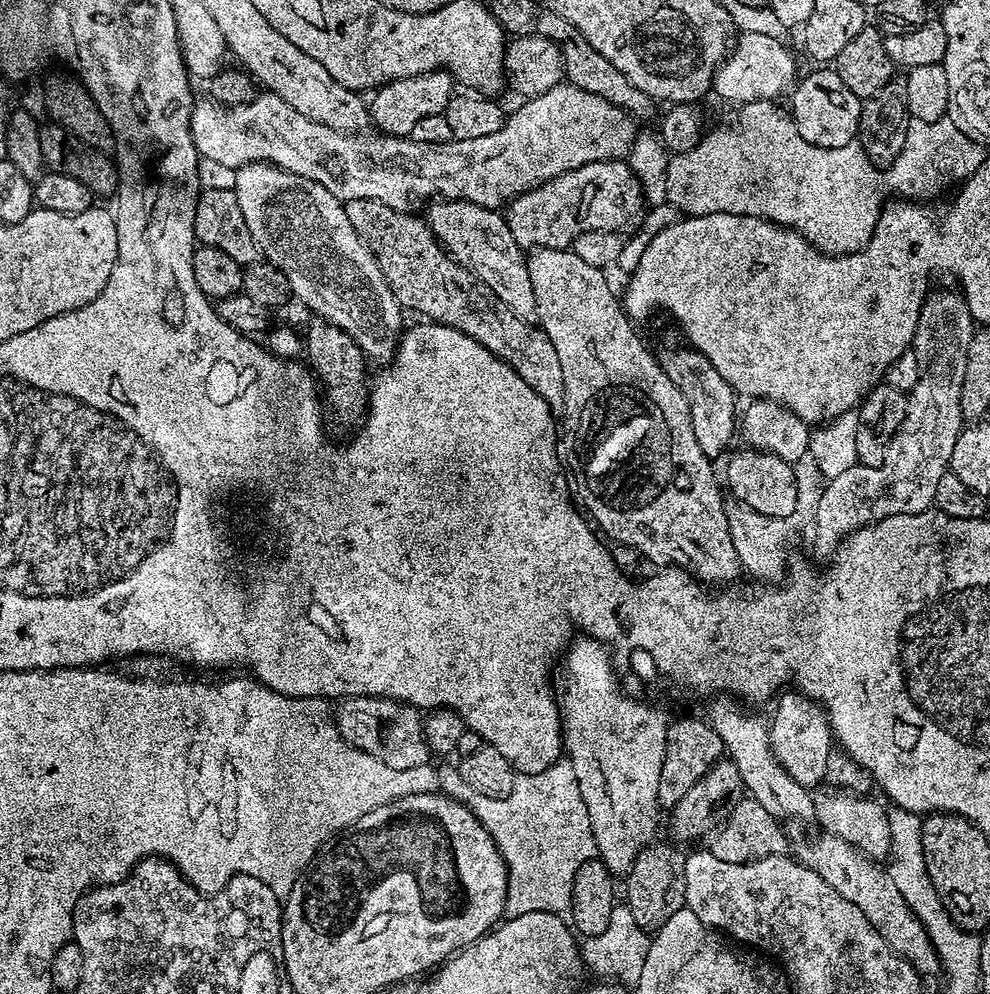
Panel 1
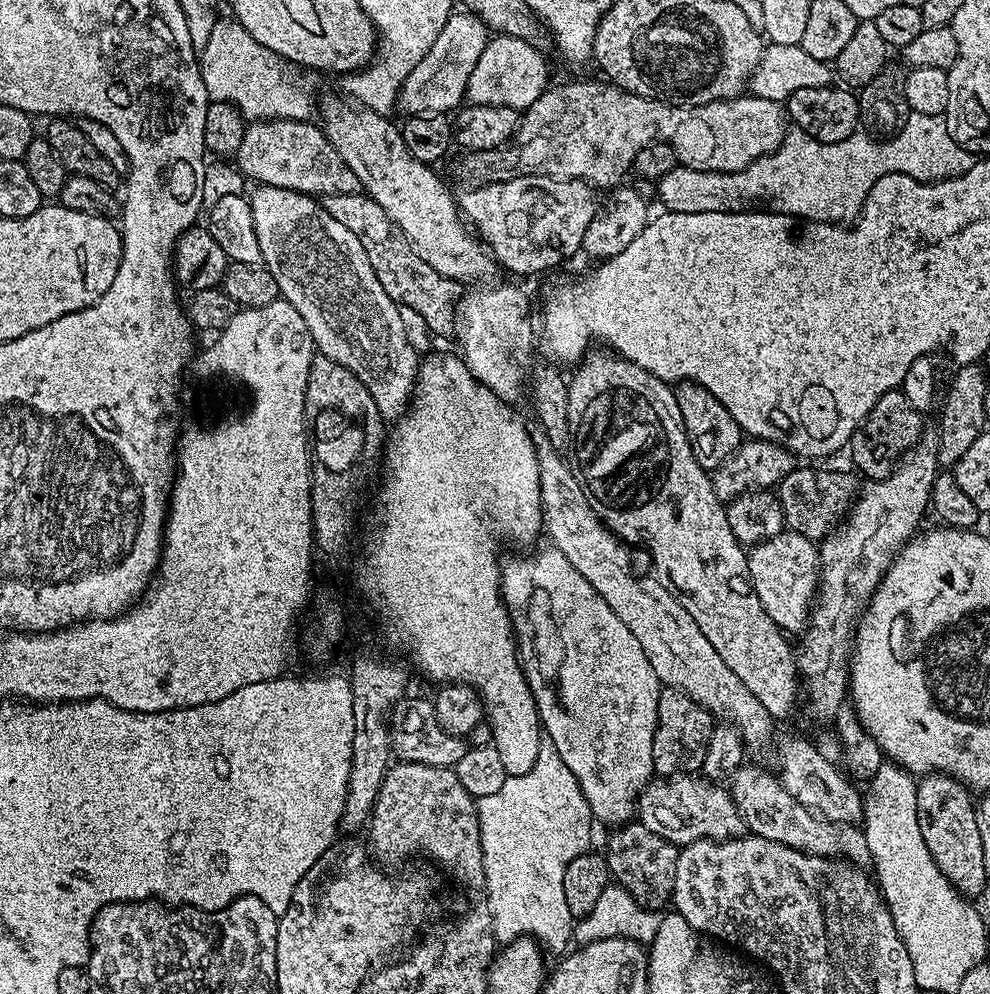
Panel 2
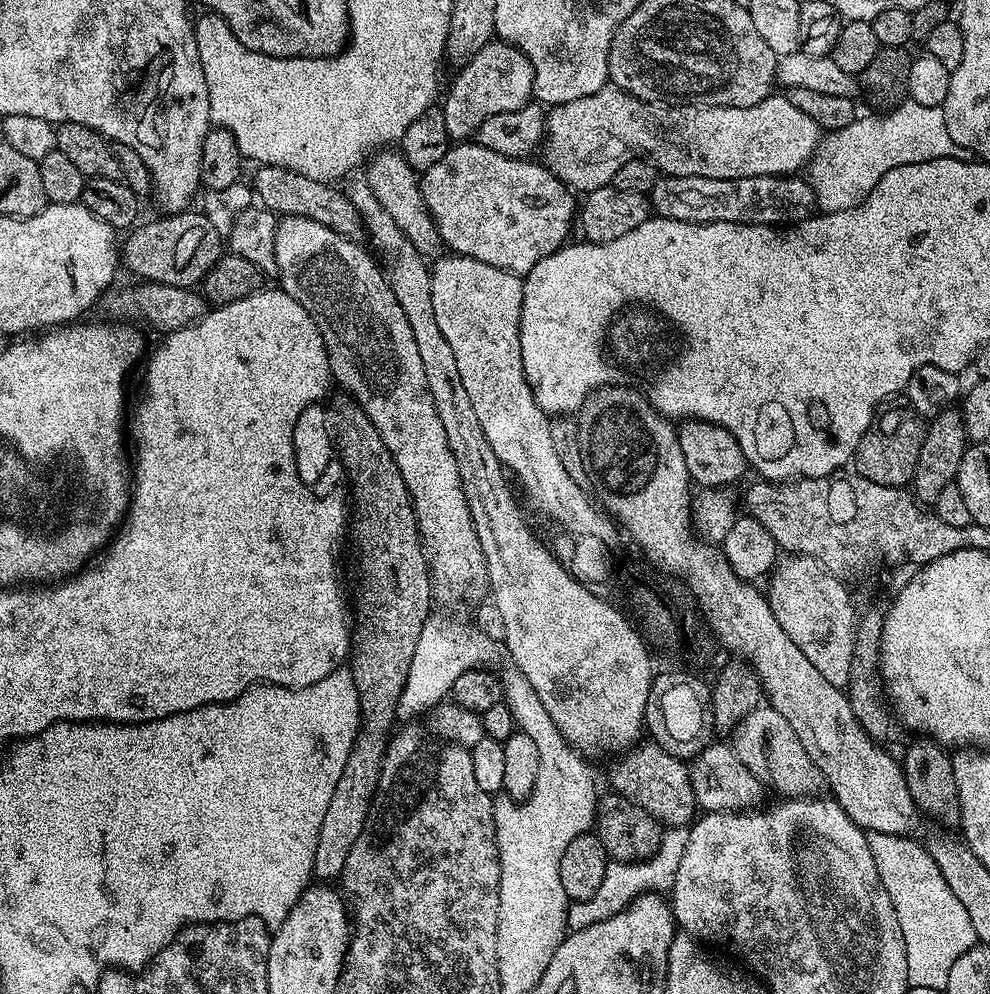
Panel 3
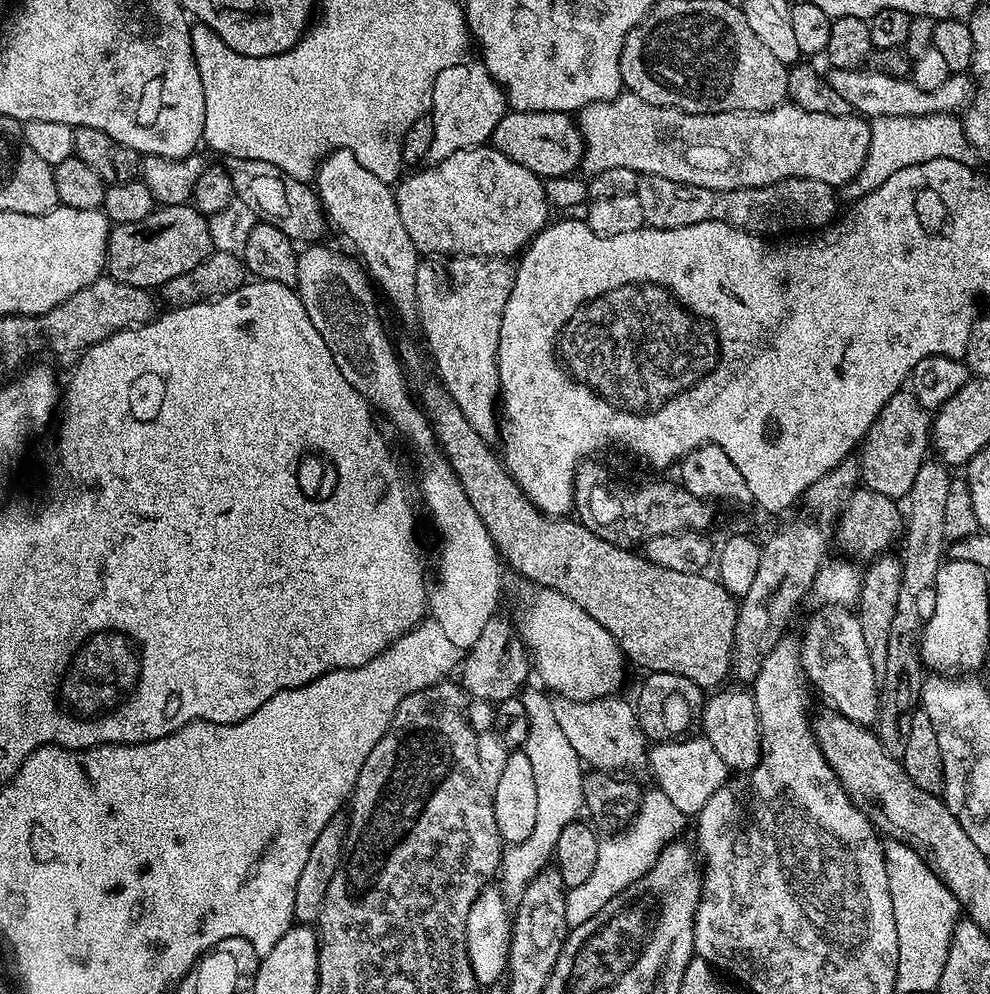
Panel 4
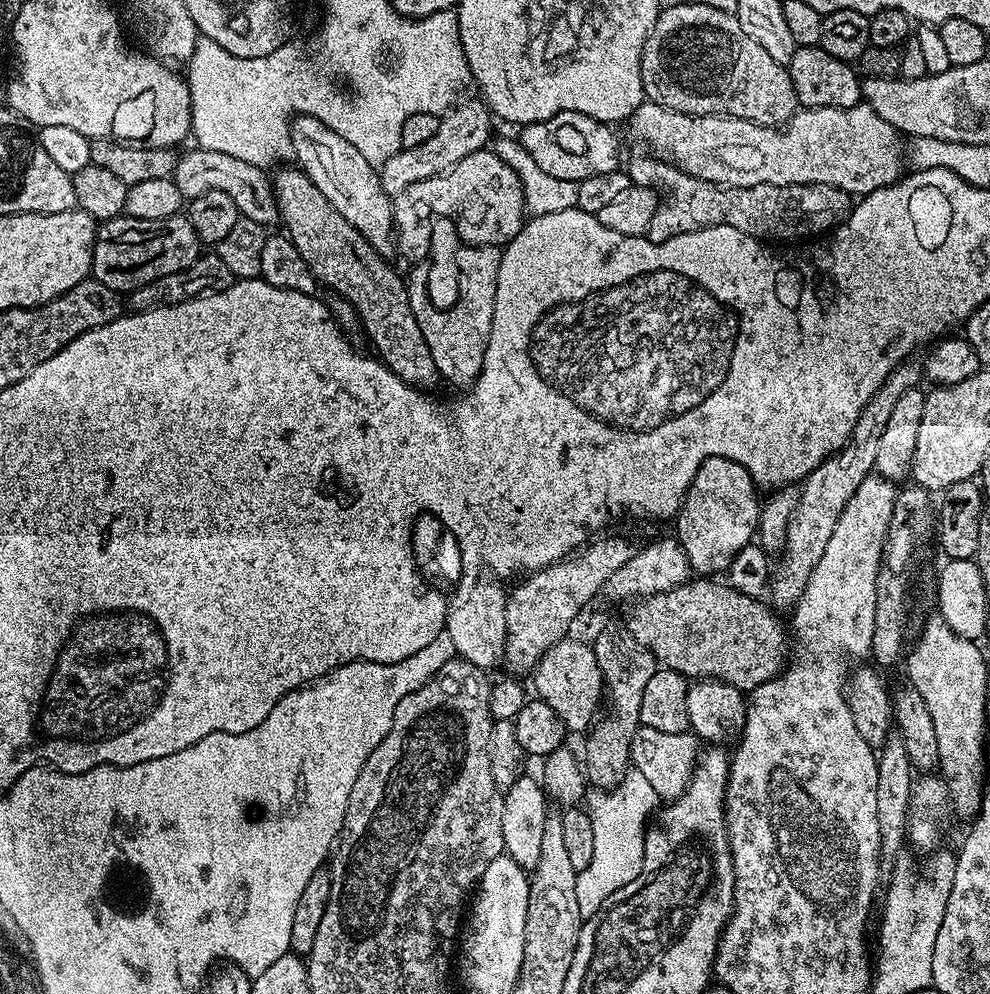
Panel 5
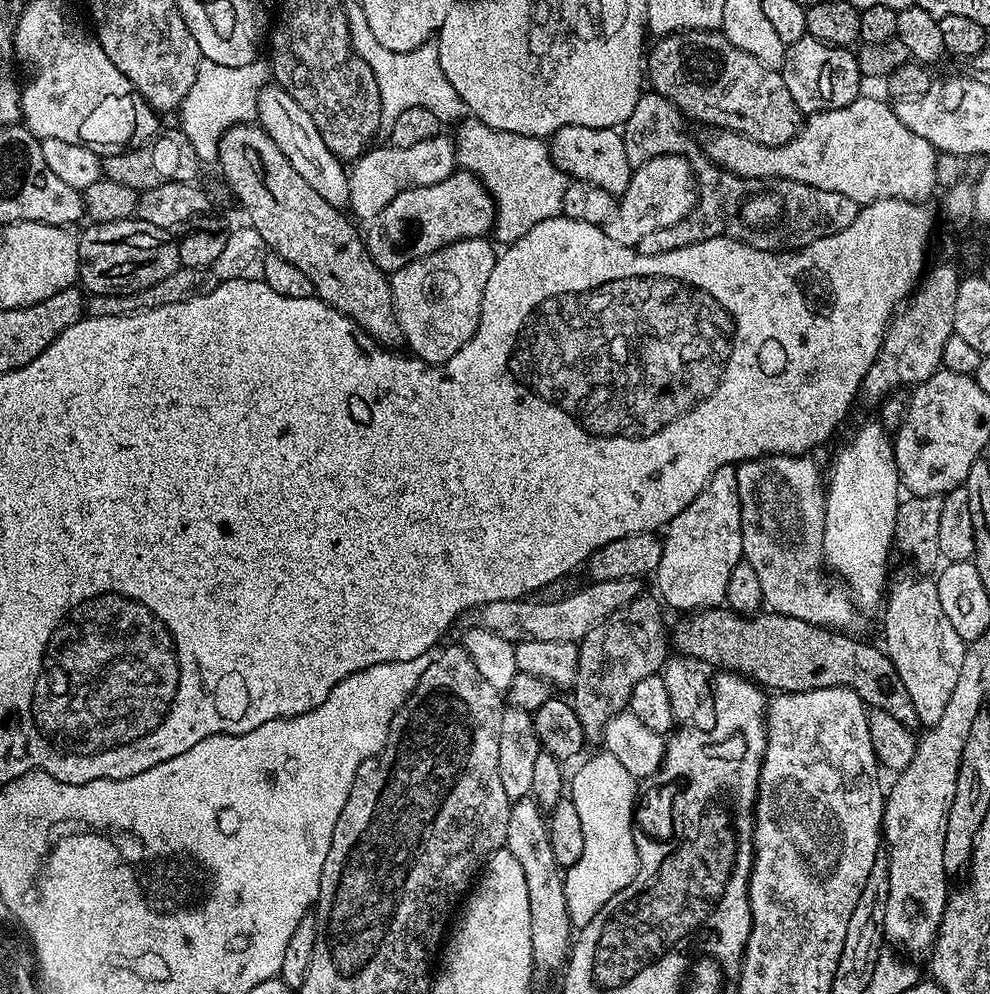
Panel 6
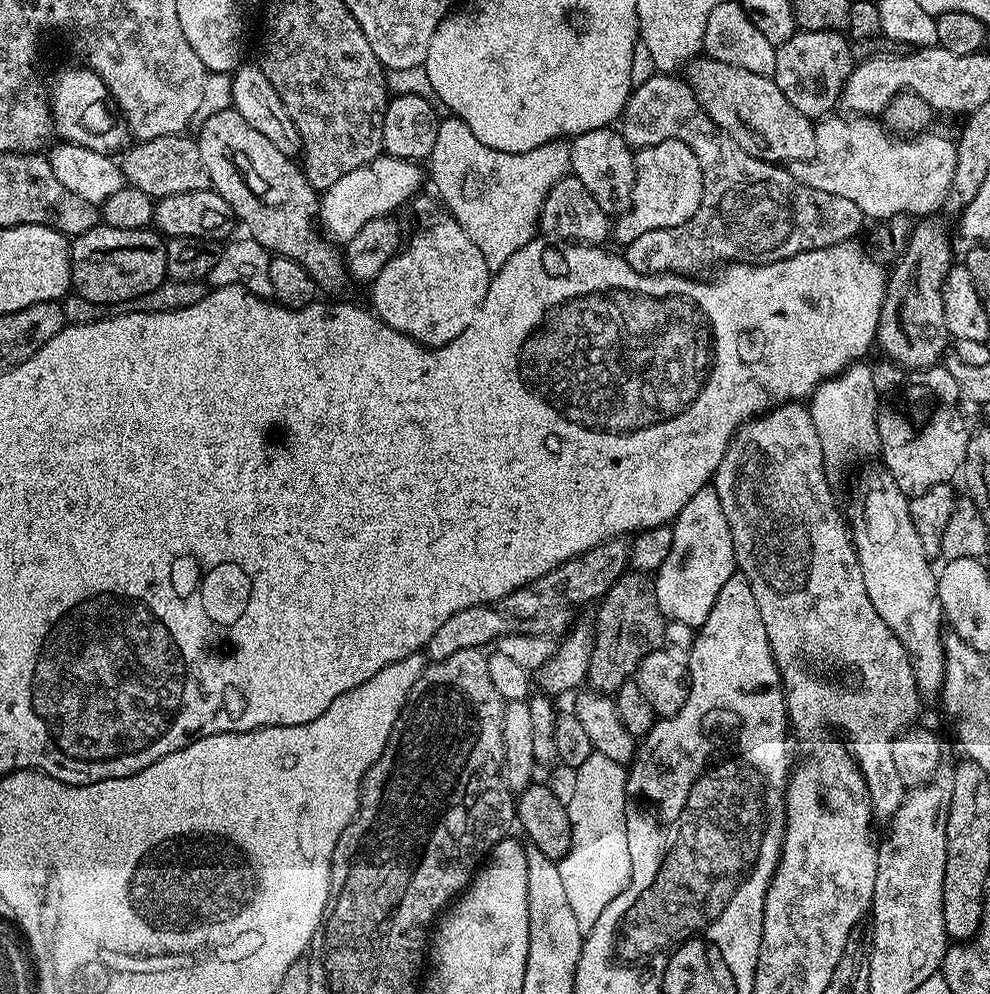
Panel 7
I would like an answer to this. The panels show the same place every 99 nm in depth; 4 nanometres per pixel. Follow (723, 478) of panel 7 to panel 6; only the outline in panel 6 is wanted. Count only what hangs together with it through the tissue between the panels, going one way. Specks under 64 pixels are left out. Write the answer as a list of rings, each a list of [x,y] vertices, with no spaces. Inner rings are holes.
[[[808,454],[759,456],[757,460],[743,461],[736,468],[744,551],[742,560],[743,563],[754,566],[758,574],[758,583],[762,585],[764,604],[771,611],[833,630],[848,630],[856,620],[858,609],[843,583],[837,582],[826,571],[822,546],[826,482],[823,477],[820,478],[820,468],[811,460],[812,458]]]

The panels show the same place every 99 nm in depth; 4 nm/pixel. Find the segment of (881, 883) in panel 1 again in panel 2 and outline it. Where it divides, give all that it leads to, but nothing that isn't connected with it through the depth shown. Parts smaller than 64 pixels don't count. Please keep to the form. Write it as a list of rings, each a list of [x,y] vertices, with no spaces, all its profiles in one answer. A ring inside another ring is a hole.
[[[751,762],[741,764],[738,771],[731,776],[730,795],[745,829],[753,836],[790,846],[808,856],[826,856],[853,866],[871,865],[872,855],[870,846],[866,846],[863,827],[820,819],[810,810],[806,810],[806,806],[794,802],[794,798],[786,794],[773,773],[771,776],[764,769],[755,768]]]

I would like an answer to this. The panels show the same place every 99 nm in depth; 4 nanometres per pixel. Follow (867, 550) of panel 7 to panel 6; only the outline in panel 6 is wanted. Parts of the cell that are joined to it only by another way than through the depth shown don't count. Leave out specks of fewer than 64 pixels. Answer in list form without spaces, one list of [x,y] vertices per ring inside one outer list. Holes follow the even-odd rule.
[[[904,576],[901,580],[891,581],[882,604],[882,613],[884,612],[882,647],[887,652],[890,662],[894,662],[894,670],[898,670],[902,686],[906,686],[910,694],[910,702],[914,702],[917,721],[921,725],[931,726],[938,722],[938,718],[942,718],[942,710],[946,710],[950,694],[954,694],[954,686],[958,683],[958,672],[962,670],[966,642],[960,637],[958,630],[954,630],[950,618],[946,618],[946,610],[942,610],[942,598],[938,598],[935,579],[916,579],[920,580],[911,580],[910,577]]]

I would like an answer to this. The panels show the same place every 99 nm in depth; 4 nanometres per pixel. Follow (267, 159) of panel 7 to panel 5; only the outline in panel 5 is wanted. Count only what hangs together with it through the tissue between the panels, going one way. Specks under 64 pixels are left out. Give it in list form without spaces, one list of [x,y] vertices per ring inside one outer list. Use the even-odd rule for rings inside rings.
[[[299,167],[284,168],[274,176],[274,188],[276,184],[276,208],[280,211],[280,220],[284,223],[283,231],[288,241],[296,248],[302,256],[302,262],[312,271],[312,277],[316,279],[317,285],[333,288],[339,299],[345,300],[349,306],[356,311],[356,319],[359,327],[364,327],[364,336],[372,343],[372,348],[380,363],[385,364],[388,369],[402,382],[406,382],[409,388],[421,390],[432,390],[436,383],[441,383],[440,372],[434,366],[434,358],[430,358],[430,348],[426,346],[426,340],[422,338],[422,330],[418,326],[418,320],[412,309],[412,297],[409,285],[404,285],[404,280],[387,264],[385,257],[377,251],[330,202],[314,182]]]

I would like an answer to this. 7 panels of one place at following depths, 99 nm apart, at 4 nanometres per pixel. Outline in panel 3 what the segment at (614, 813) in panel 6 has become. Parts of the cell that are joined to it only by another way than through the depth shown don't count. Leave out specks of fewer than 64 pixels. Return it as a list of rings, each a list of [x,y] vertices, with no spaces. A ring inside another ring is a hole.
[[[672,826],[661,835],[656,853],[646,860],[635,862],[612,862],[606,870],[606,878],[602,878],[602,886],[594,893],[594,898],[577,900],[568,905],[568,926],[577,932],[586,926],[594,926],[594,922],[606,922],[606,918],[614,918],[623,908],[633,904],[645,892],[667,893],[674,886],[674,878],[678,874],[678,866],[682,862],[682,854],[686,854],[688,828]]]

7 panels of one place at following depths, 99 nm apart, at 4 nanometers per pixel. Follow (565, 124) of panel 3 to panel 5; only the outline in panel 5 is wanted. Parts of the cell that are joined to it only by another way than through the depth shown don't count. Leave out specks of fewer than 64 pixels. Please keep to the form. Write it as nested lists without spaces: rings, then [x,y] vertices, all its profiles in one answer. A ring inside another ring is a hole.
[[[645,102],[628,117],[626,127],[638,143],[648,147],[645,149],[651,155],[667,160],[673,167],[680,168],[694,178],[721,184],[724,188],[763,184],[825,184],[847,192],[853,198],[859,198],[868,196],[882,186],[890,186],[900,179],[906,168],[906,148],[900,145],[901,133],[890,126],[890,122],[878,118],[872,107],[863,102],[853,108],[806,108],[791,116],[787,124],[775,128],[733,116],[691,116],[666,106]]]

